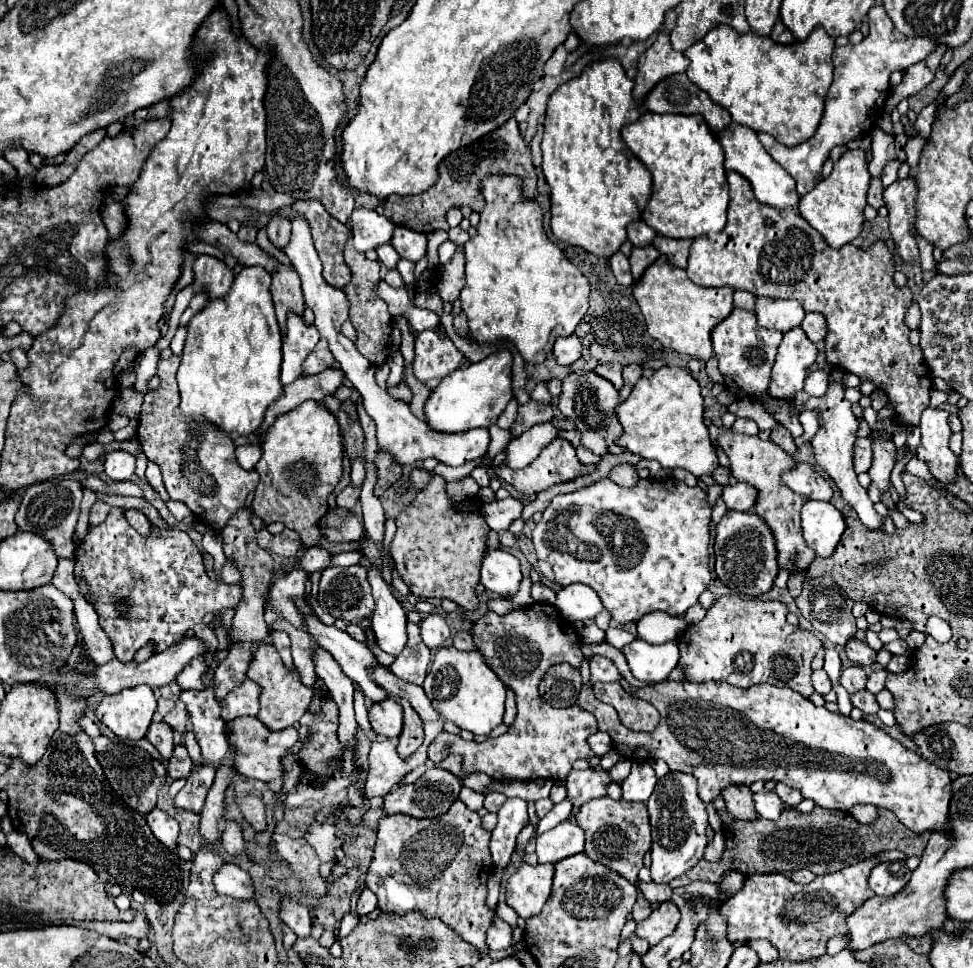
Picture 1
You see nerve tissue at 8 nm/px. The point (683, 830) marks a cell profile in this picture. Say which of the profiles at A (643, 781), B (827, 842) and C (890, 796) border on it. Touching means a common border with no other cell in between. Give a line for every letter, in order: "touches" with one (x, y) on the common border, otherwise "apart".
A: touches (652, 791)
B: touches (685, 872)
C: touches (705, 806)

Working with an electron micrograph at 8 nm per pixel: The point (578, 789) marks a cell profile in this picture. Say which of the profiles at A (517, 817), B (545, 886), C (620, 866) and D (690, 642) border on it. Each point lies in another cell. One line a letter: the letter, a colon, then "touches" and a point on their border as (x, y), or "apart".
A: apart
B: apart
C: touches (587, 801)
D: apart

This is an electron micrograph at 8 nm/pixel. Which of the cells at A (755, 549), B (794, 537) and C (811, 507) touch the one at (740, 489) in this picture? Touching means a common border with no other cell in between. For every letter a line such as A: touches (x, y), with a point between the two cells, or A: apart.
A: touches (739, 510)
B: touches (754, 490)
C: apart

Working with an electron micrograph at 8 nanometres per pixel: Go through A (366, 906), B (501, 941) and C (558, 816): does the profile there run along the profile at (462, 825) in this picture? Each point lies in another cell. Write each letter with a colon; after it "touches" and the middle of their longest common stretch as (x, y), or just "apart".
A: touches (373, 893)
B: touches (487, 930)
C: apart

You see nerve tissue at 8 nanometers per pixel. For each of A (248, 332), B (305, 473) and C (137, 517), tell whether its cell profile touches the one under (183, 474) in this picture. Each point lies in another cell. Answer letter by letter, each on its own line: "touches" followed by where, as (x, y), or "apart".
A: touches (194, 415)
B: touches (258, 479)
C: apart

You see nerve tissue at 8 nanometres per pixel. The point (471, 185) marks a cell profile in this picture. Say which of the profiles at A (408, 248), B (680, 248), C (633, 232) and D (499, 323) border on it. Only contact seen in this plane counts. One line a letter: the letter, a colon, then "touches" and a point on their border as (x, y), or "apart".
A: touches (412, 229)
B: apart
C: apart
D: touches (501, 174)

